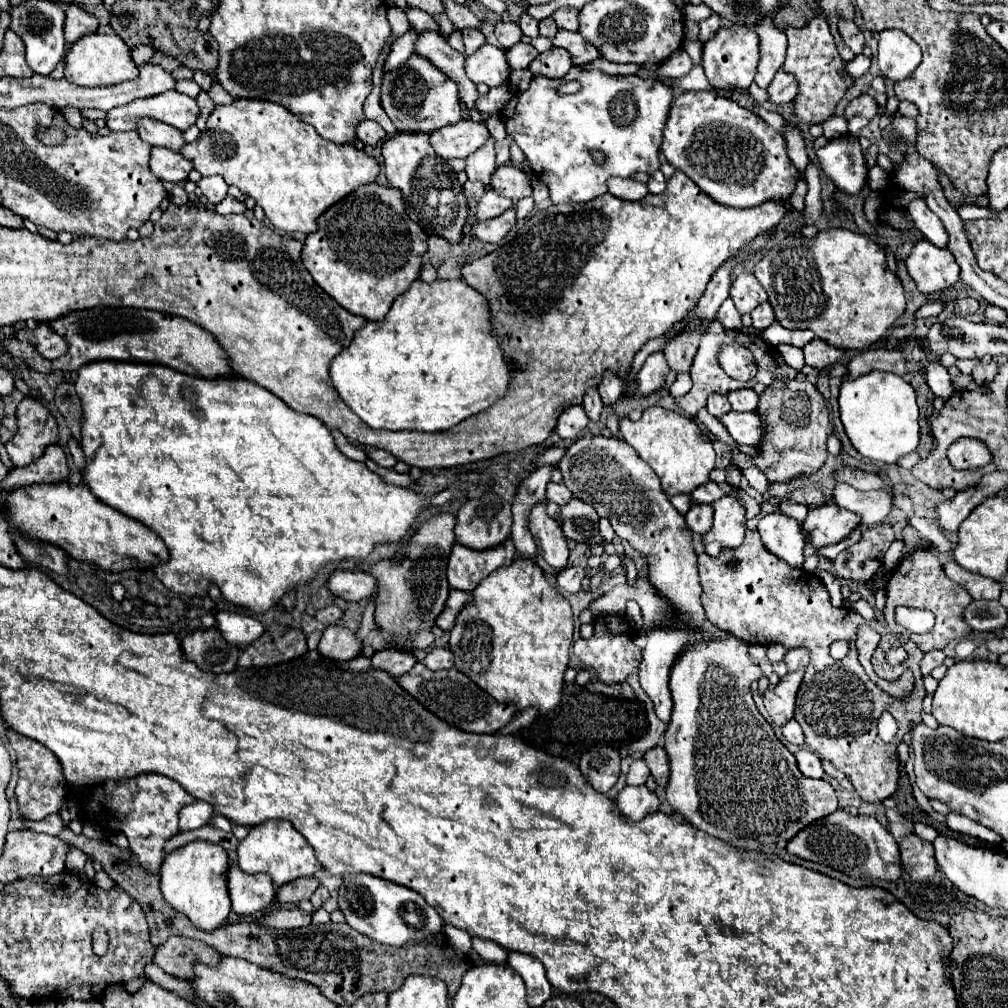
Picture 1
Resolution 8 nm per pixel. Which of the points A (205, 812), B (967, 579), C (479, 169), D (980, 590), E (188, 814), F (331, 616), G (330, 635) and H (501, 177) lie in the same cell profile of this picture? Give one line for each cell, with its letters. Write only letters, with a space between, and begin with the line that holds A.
A E
B D
C
F
G
H

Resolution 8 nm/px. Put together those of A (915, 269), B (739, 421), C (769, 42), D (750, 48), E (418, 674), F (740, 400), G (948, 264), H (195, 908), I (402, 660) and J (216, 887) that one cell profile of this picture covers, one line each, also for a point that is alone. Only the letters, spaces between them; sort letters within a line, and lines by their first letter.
A G
B
C
D
E
F
H J
I

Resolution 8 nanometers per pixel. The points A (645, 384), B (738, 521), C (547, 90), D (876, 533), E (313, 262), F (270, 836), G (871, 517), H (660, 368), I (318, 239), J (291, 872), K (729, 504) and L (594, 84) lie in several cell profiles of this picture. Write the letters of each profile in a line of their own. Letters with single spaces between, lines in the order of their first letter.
A H
B K
C L
D
E I
F J
G

